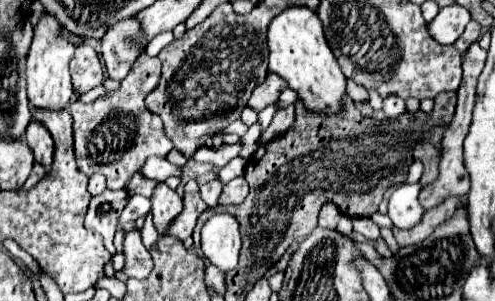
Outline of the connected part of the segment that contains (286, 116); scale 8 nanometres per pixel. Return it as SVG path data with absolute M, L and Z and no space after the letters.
M289 105L287 109L277 111L275 117L273 117L273 121L271 121L271 125L269 125L269 129L261 133L261 143L269 141L269 139L273 139L277 135L281 135L281 131L287 131L289 125L293 123L293 119L295 119L295 107L293 105Z

